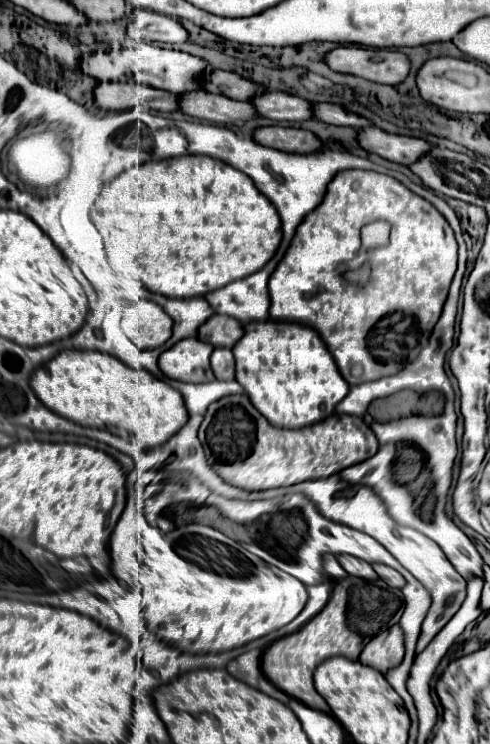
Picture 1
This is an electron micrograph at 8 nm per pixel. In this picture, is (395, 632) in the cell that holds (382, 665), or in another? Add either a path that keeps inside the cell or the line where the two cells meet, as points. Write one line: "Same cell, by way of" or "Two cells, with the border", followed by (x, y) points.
Same cell, by way of (387, 658)

